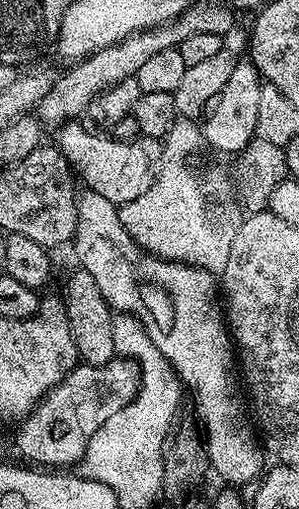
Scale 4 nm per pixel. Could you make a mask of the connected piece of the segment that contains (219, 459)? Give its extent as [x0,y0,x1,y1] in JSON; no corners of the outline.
[71,191,266,487]

